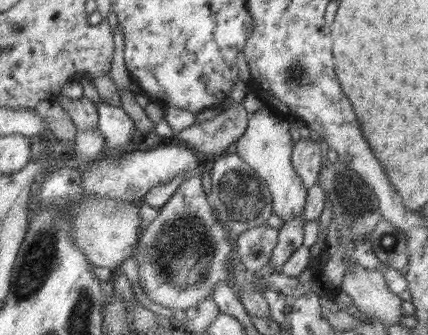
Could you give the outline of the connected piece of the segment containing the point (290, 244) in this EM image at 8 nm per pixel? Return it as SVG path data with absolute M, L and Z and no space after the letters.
M295 217L282 223L278 230L278 243L272 252L269 264L273 264L274 272L279 273L283 263L290 257L290 254L297 250L303 242L304 222L301 217Z

